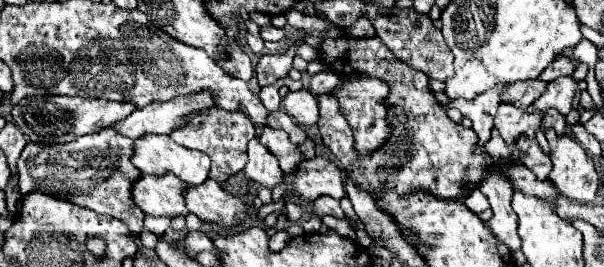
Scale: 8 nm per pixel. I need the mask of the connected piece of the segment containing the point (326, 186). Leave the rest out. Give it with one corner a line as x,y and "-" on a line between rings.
324,157
304,159
294,171
292,195
300,201
316,201
322,195
342,199
344,193
344,171

